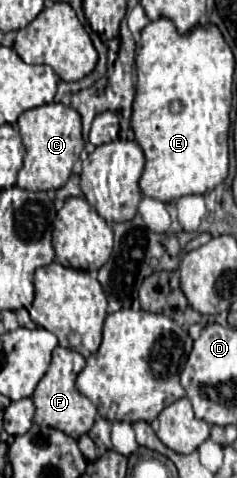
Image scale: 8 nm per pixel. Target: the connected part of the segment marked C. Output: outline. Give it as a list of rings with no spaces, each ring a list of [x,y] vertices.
[[[61,102],[43,104],[39,108],[31,108],[23,112],[17,120],[17,130],[25,144],[25,160],[23,168],[17,176],[17,186],[23,190],[51,190],[61,188],[73,170],[79,154],[83,152],[83,136],[81,136],[81,116],[71,106]]]

